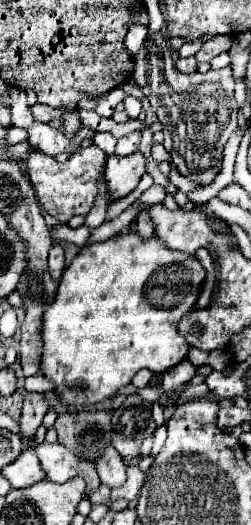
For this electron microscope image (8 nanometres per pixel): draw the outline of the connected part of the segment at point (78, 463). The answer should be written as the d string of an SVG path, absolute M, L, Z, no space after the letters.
M42 443L42 445L34 447L34 453L38 455L40 465L42 465L48 481L66 483L70 477L80 475L88 485L88 493L92 493L92 491L96 491L100 487L96 467L90 465L88 461L72 457L72 453L68 449L64 449L62 445L58 445L58 443Z

